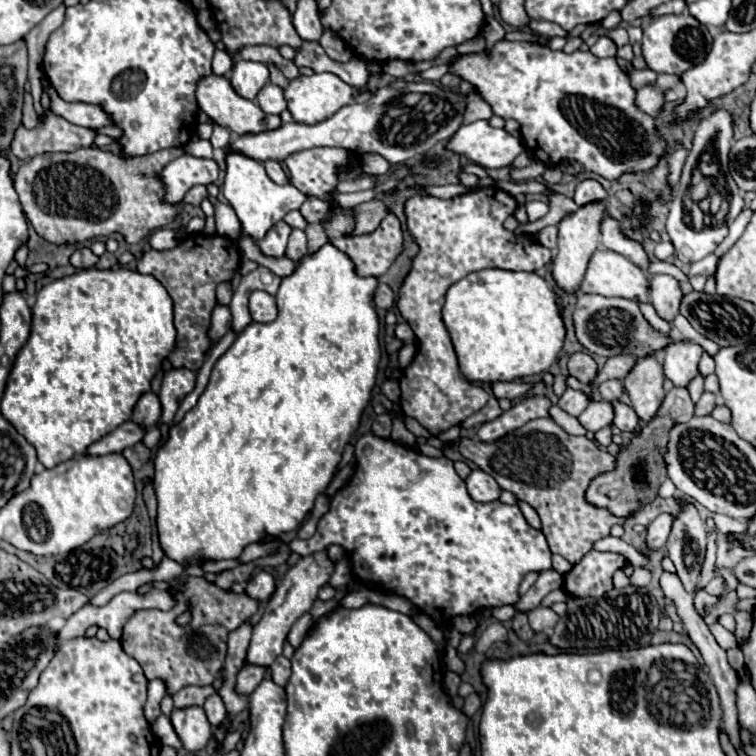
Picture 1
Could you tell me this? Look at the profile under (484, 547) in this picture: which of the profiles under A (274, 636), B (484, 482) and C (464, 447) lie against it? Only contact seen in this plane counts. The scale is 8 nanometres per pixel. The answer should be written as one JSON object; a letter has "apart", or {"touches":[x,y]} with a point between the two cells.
{"A":{"touches":[311,553]},"B":{"touches":[474,499]},"C":{"touches":[546,541]}}

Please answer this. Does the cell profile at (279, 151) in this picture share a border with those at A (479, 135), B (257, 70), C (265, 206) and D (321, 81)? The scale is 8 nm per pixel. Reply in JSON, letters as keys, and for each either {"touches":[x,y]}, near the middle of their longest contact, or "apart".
{"A":{"touches":[455,132]},"B":"apart","C":{"touches":[246,156]},"D":{"touches":[322,119]}}

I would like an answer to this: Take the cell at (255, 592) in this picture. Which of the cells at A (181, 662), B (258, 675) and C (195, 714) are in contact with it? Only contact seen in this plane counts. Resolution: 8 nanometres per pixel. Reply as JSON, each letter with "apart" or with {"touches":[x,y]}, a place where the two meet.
{"A":{"touches":[252,597]},"B":"apart","C":"apart"}

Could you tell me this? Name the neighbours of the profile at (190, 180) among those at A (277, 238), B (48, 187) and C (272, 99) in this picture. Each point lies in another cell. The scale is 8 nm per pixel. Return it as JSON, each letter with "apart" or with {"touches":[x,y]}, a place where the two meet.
{"A":"apart","B":{"touches":[161,183]},"C":"apart"}

